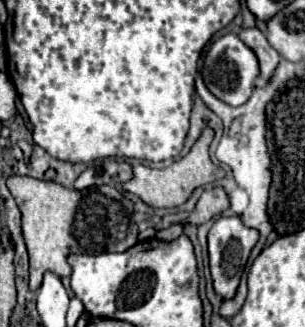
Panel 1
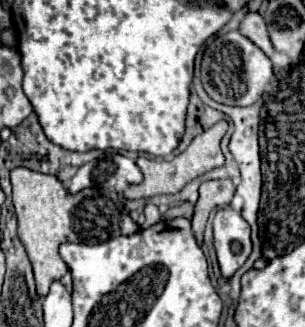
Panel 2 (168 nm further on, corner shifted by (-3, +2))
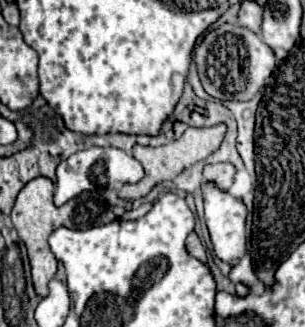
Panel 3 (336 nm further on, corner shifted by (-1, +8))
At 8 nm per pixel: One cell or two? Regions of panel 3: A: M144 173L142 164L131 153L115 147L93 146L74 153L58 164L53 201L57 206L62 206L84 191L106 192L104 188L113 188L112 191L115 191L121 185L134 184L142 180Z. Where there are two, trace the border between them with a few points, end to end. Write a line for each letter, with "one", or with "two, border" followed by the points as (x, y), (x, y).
A: one

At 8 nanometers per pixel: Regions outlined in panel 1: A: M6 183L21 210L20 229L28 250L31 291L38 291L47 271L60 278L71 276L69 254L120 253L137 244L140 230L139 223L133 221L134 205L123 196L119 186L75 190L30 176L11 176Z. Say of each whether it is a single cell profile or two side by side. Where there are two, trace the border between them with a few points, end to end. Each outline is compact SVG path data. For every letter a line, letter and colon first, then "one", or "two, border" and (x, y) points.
A: one

